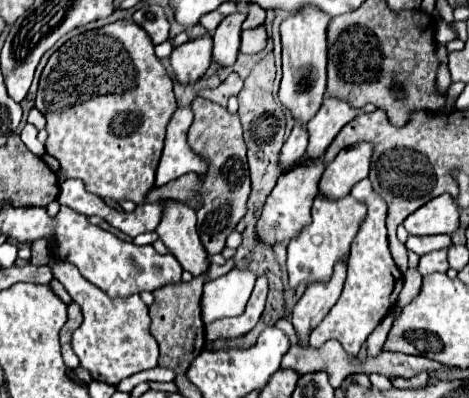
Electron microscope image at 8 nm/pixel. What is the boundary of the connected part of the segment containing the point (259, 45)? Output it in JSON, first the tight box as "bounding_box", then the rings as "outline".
{"bounding_box":[240,29,266,53],"outline":[[[250,29],[242,31],[242,41],[240,41],[240,53],[258,53],[266,47],[266,29]]]}

